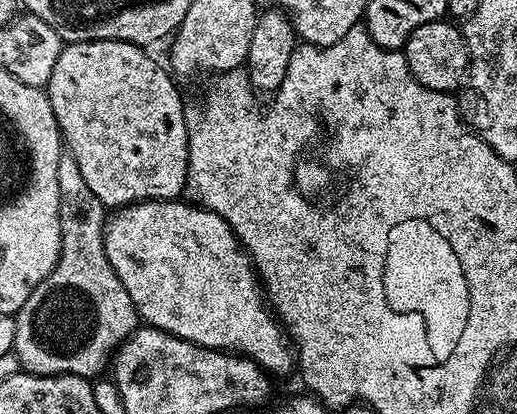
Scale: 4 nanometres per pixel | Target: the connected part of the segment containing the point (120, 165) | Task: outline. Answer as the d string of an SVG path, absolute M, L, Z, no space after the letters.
M116 38L97 40L96 42L72 42L64 45L61 56L57 56L57 64L53 64L53 76L49 76L46 84L47 99L53 108L53 116L59 125L59 133L66 149L76 158L77 167L81 168L81 176L85 176L85 184L101 200L105 208L131 206L135 202L162 202L175 200L184 193L187 185L187 119L183 114L183 98L179 95L176 79L166 69L163 70L147 55L142 46L134 46L132 42L119 42Z

